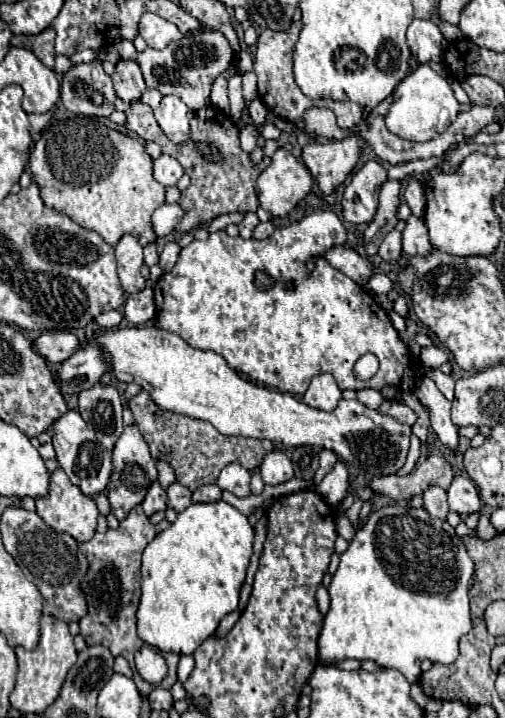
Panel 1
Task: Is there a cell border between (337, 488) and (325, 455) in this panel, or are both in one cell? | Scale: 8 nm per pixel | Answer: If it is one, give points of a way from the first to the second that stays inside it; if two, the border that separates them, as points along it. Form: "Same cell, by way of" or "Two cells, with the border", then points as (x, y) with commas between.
Two cells, with the border (315, 486), (333, 470), (335, 464), (339, 461)

